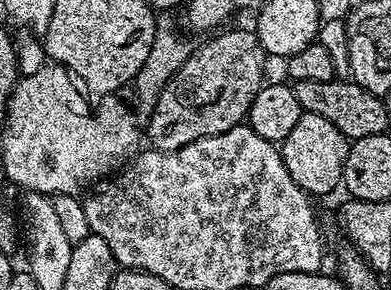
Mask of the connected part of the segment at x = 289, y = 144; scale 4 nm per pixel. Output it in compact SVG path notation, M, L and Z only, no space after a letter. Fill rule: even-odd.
M301 111L294 130L290 130L279 145L278 156L284 161L286 170L290 170L290 178L294 178L304 193L309 197L324 196L341 187L349 143L348 137L338 130L338 126L334 126L334 122L322 118L322 114Z

